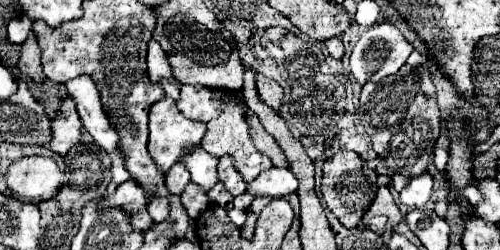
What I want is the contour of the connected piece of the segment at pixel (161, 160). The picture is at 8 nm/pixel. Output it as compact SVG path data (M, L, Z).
M162 99L158 103L154 103L154 107L150 109L150 141L148 141L148 151L152 161L158 165L160 175L166 175L168 169L180 161L184 149L190 147L198 147L202 143L202 137L206 133L206 125L204 123L194 123L192 119L186 119L176 103L172 99Z

